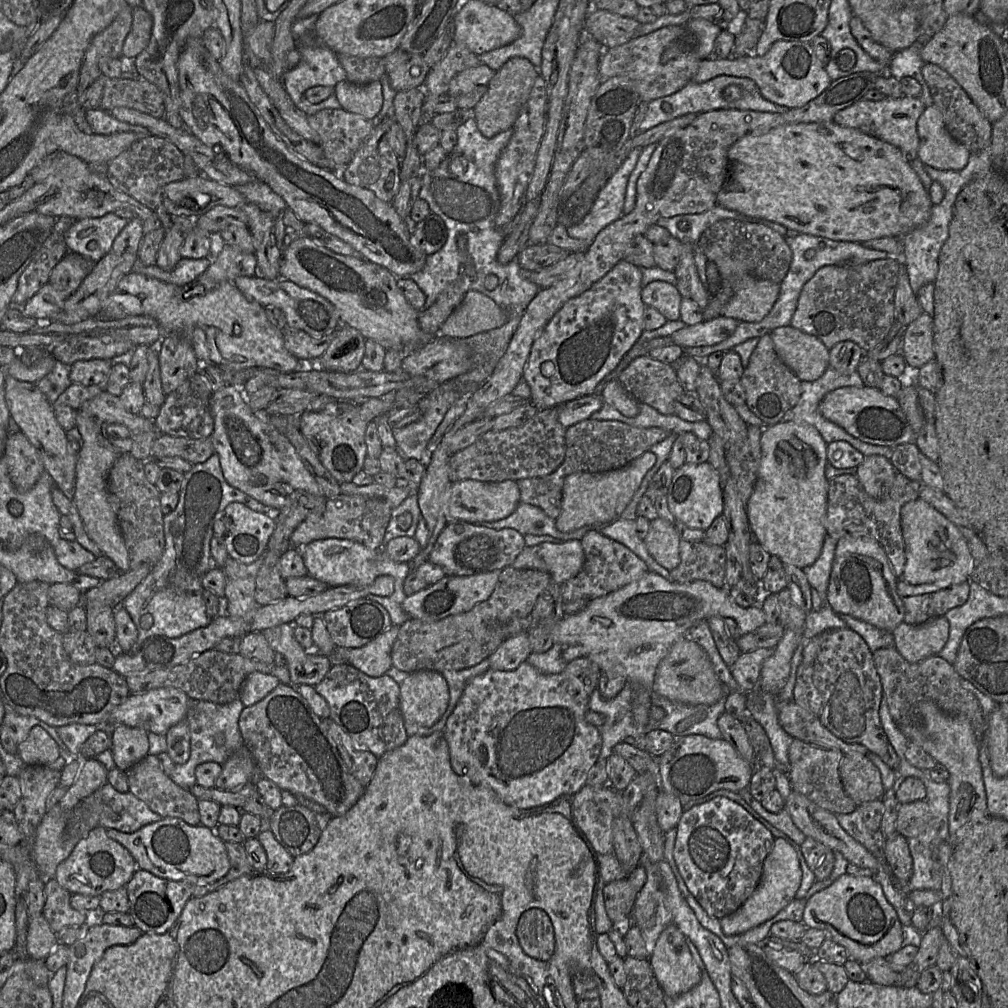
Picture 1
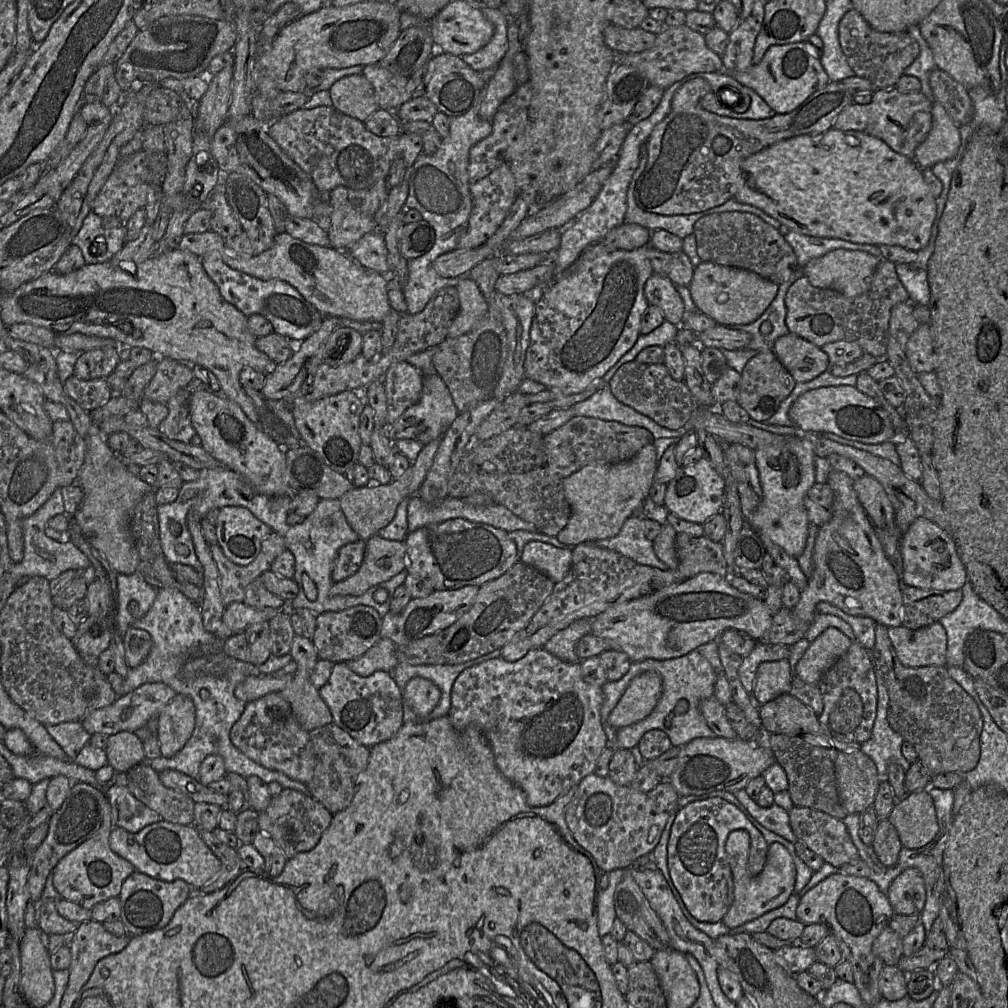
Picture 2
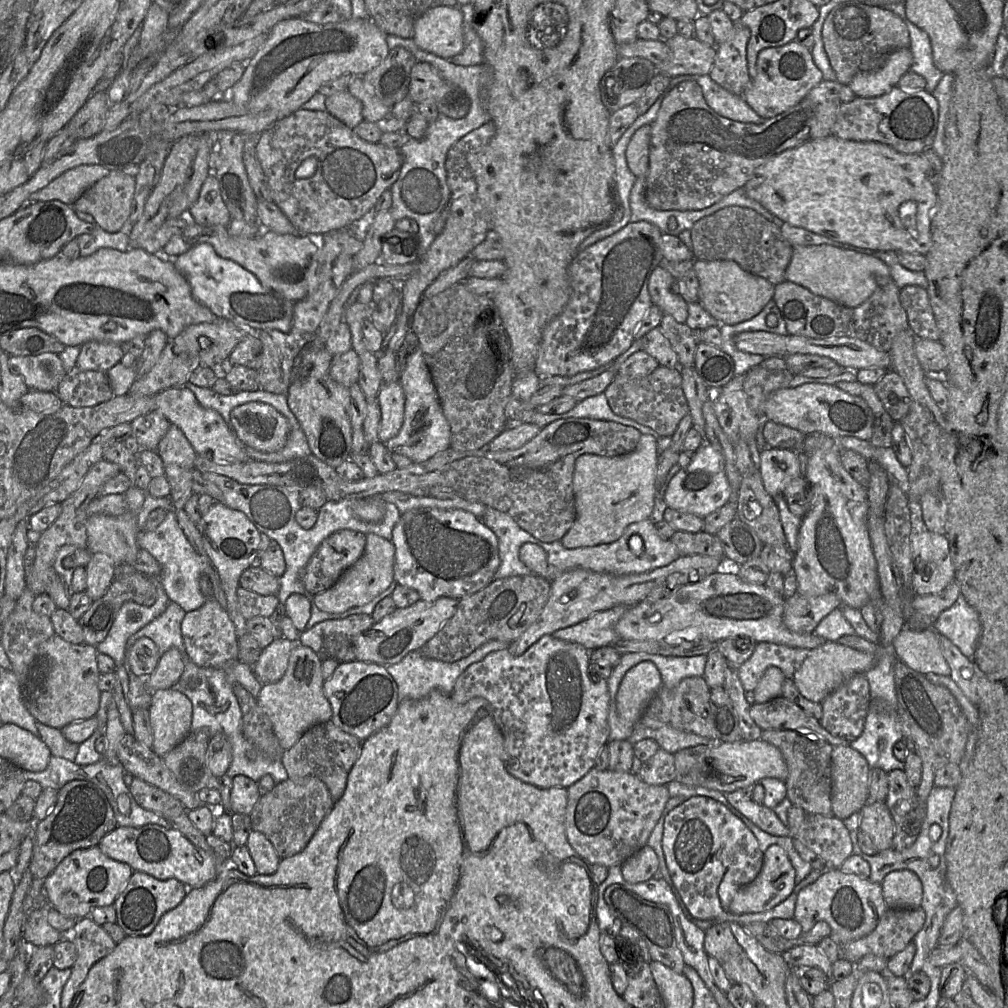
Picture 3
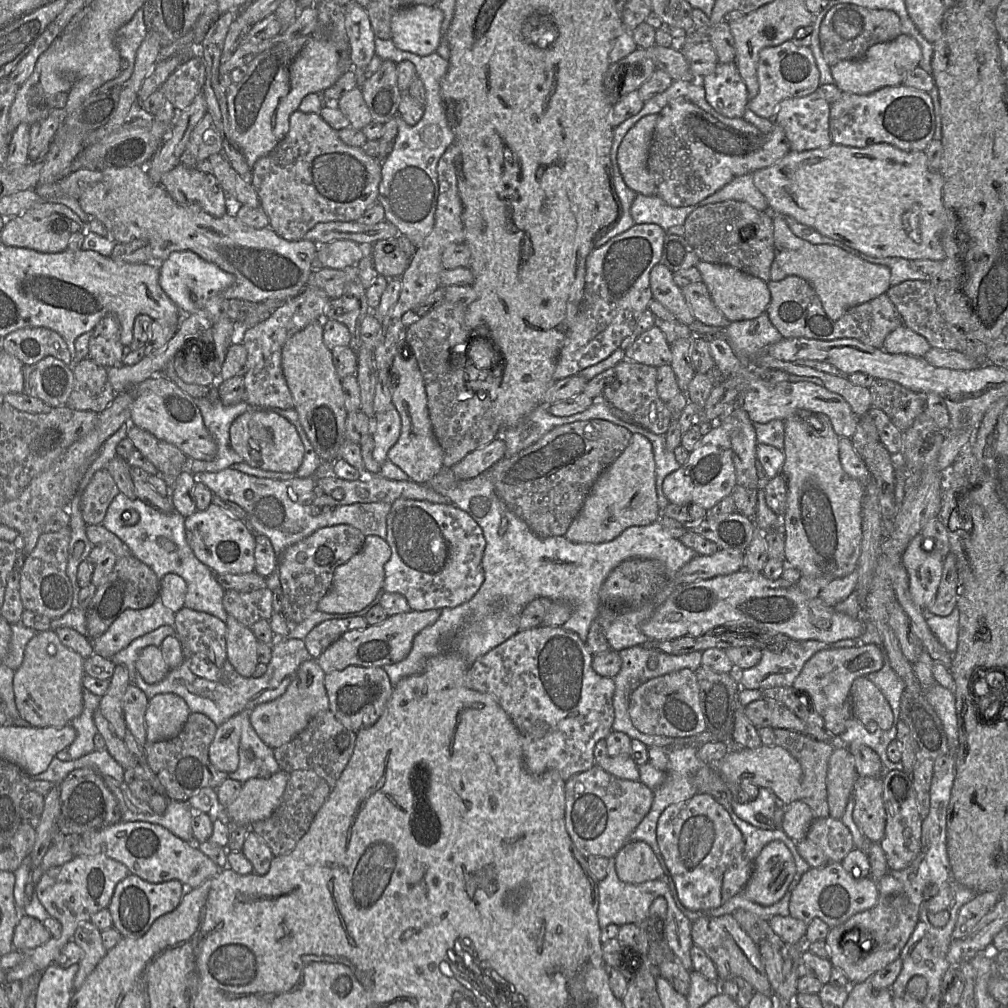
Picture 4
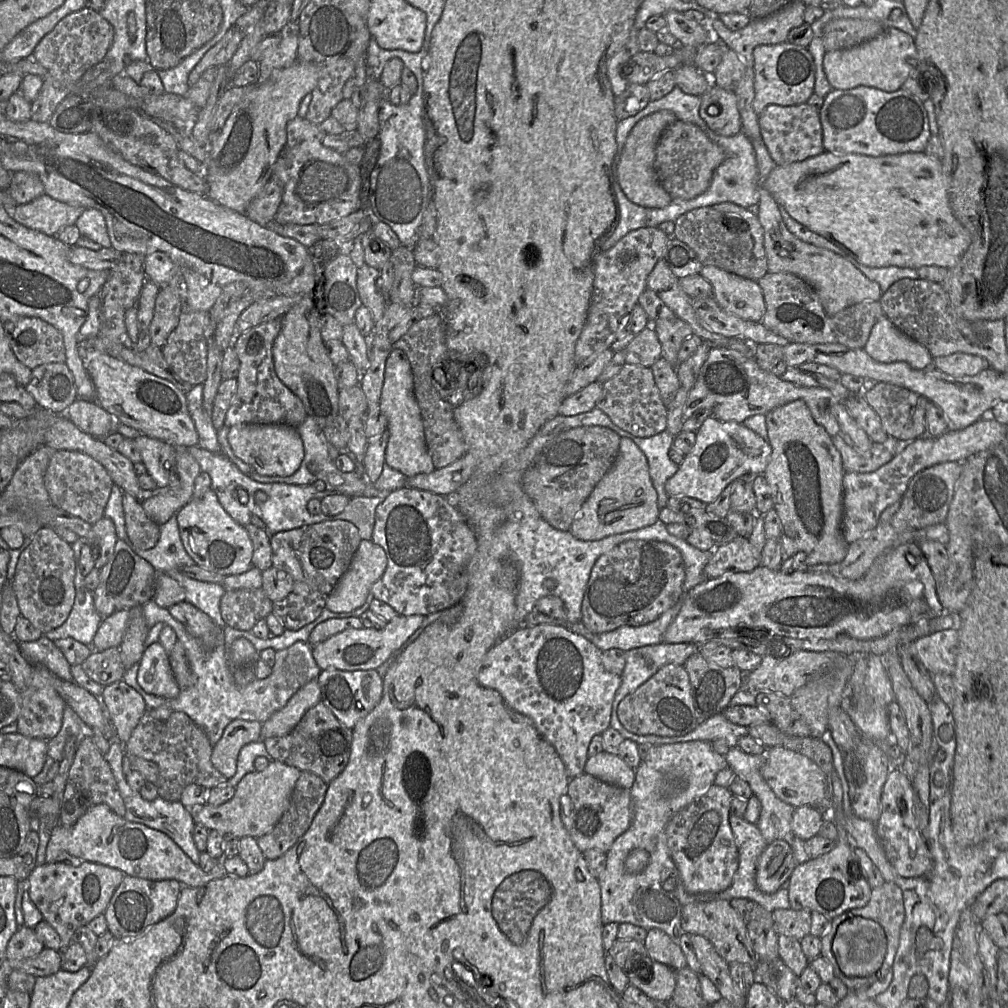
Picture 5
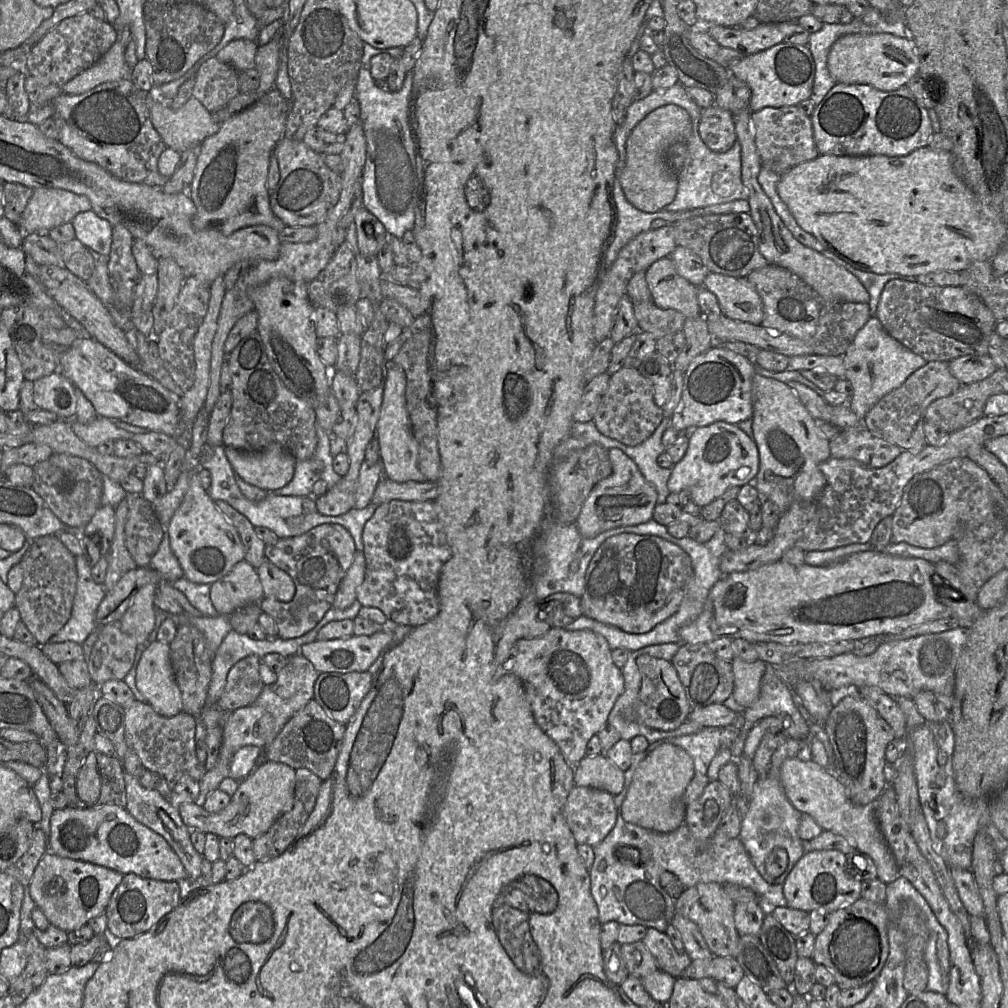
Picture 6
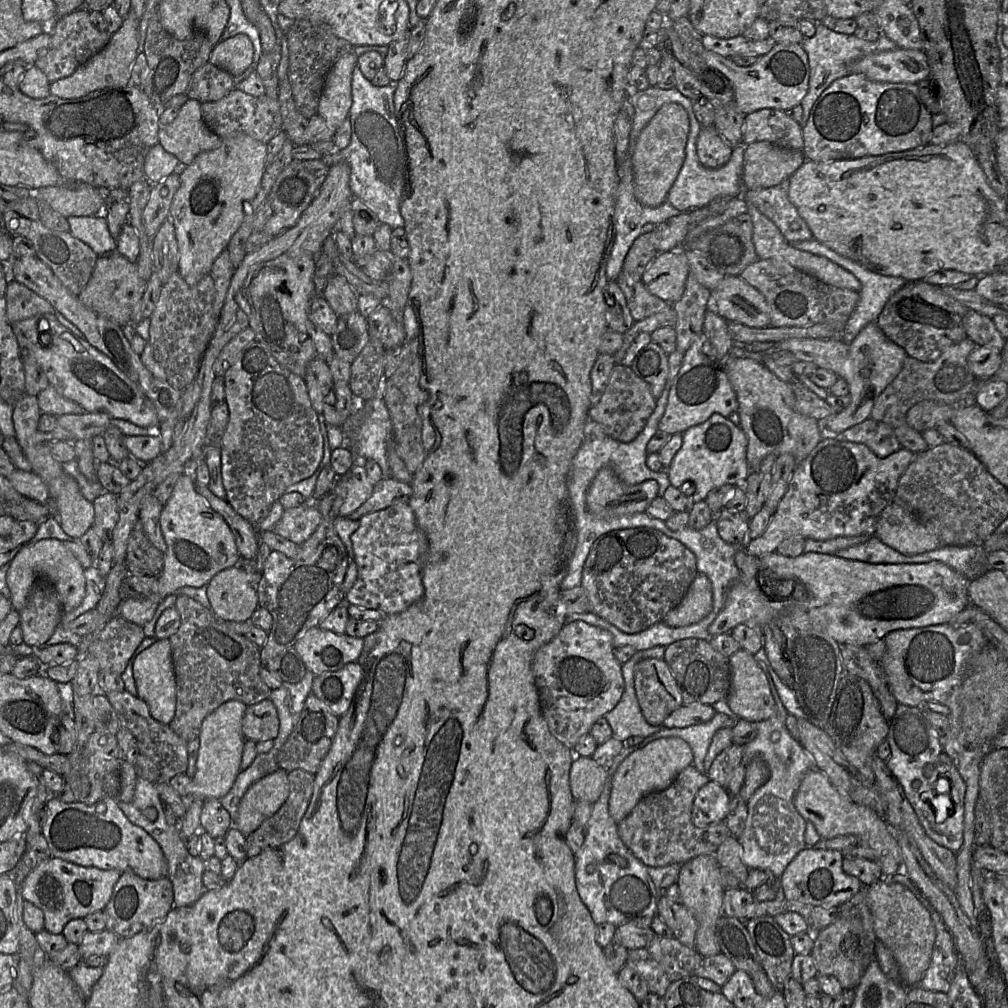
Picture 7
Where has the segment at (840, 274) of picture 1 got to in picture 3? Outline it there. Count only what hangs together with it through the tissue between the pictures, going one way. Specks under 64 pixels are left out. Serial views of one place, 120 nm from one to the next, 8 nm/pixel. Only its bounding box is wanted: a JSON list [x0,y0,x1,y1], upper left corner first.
[773,277,909,352]

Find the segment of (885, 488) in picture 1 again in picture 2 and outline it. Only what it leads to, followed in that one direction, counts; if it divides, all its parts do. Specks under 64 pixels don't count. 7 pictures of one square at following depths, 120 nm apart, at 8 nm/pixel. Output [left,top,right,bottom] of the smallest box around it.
[853,474,895,530]

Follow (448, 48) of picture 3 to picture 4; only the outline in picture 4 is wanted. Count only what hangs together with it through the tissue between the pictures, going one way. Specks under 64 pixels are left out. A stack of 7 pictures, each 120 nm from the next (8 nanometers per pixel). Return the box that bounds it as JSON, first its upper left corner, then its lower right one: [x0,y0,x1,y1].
[391,5,444,55]

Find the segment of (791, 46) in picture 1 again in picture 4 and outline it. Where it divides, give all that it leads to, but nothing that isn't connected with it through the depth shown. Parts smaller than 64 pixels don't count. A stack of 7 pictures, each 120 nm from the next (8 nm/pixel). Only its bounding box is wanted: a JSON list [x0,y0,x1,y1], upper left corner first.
[747,41,821,121]

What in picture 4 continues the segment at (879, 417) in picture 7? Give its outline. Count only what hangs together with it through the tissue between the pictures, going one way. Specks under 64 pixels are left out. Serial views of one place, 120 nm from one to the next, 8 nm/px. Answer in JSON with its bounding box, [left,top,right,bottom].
[868,379,924,431]

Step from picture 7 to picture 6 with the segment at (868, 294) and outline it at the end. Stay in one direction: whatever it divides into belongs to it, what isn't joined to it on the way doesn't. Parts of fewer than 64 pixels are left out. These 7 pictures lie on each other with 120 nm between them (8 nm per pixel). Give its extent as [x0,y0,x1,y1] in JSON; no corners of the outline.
[821,250,917,316]

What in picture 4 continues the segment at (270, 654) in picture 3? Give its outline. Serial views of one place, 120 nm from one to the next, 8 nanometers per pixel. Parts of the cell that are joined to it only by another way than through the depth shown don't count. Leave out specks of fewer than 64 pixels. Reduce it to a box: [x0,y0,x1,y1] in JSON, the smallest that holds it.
[132,639,311,727]

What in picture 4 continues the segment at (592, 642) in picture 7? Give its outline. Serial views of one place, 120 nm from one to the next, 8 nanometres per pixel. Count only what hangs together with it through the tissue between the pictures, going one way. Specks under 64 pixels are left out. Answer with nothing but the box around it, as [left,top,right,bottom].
[467,625,615,782]

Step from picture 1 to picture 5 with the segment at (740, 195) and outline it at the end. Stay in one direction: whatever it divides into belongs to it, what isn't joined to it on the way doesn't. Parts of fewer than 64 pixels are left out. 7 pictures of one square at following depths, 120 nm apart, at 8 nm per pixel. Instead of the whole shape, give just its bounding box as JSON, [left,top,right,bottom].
[762,151,971,269]

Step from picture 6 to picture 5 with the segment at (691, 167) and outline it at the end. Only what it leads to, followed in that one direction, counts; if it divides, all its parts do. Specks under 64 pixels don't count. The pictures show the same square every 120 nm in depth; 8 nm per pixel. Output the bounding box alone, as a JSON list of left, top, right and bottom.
[647,129,759,227]

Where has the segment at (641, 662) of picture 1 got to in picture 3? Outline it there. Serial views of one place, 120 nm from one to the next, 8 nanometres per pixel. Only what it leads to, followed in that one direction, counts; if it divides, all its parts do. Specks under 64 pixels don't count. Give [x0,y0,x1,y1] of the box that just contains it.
[616,566,825,649]

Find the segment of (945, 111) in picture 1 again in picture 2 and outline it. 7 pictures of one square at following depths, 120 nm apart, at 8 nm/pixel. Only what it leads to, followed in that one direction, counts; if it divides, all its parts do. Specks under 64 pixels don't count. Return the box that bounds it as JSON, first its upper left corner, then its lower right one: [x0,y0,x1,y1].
[929,67,974,126]

